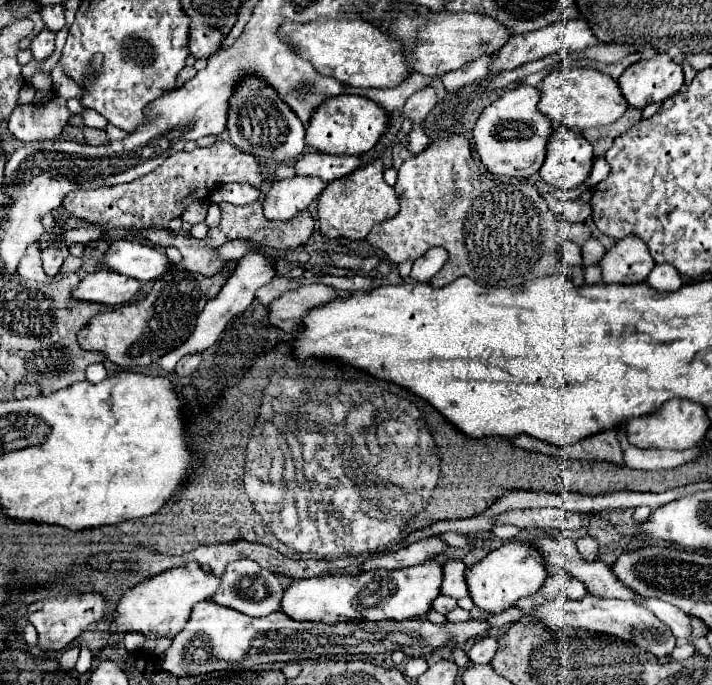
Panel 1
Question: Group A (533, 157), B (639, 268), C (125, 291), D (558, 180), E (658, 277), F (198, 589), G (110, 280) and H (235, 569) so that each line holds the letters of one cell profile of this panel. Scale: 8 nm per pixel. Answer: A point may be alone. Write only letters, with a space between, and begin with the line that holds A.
A
B
C G
D
E
F
H

